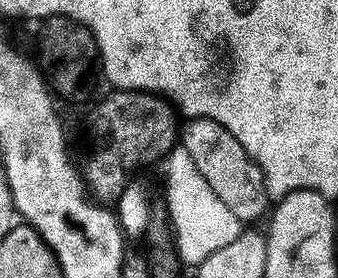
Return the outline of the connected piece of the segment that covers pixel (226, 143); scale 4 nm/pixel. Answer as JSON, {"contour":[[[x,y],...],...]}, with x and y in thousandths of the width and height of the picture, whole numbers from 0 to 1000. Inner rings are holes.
{"contour":[[[592,417],[574,428],[550,464],[538,464],[536,525],[553,536],[571,590],[595,622],[595,640],[618,658],[630,698],[654,712],[654,730],[683,759],[689,784],[713,799],[766,788],[775,795],[796,763],[796,694],[781,665],[769,601],[737,568],[722,529],[701,511],[701,496],[648,439]]]}

